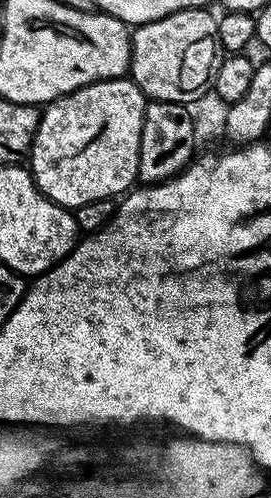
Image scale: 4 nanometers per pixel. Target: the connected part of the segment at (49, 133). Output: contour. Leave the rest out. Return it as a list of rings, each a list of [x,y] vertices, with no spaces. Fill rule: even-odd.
[[[124,77],[122,79],[102,79],[96,83],[85,85],[76,91],[70,91],[69,94],[63,95],[59,99],[52,99],[50,103],[42,108],[39,116],[39,124],[37,125],[37,133],[33,137],[29,152],[29,160],[31,159],[31,163],[29,162],[29,170],[32,177],[35,179],[35,184],[40,193],[52,199],[57,205],[68,209],[74,209],[76,207],[89,205],[89,201],[101,201],[102,199],[114,200],[116,197],[122,196],[124,193],[132,190],[133,184],[139,178],[141,125],[143,124],[143,114],[145,113],[147,104],[148,100],[145,98],[143,91],[130,77]]]

